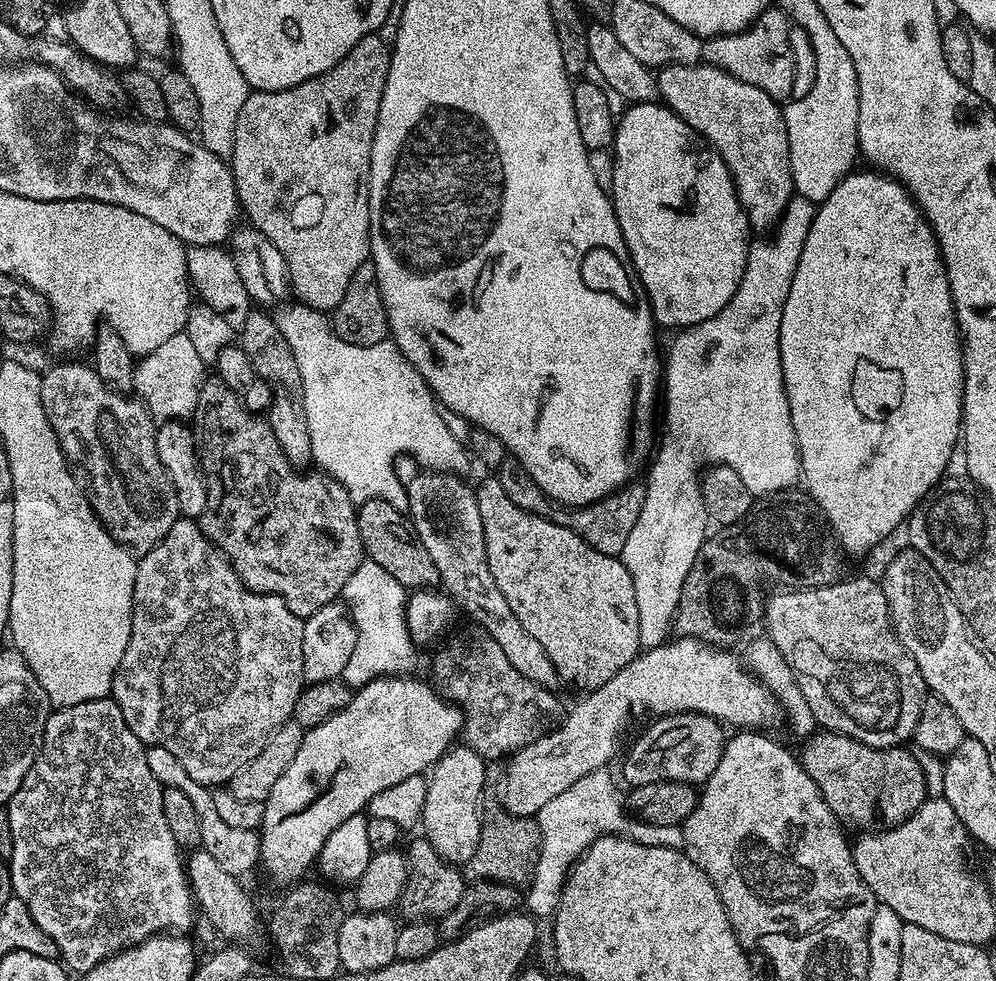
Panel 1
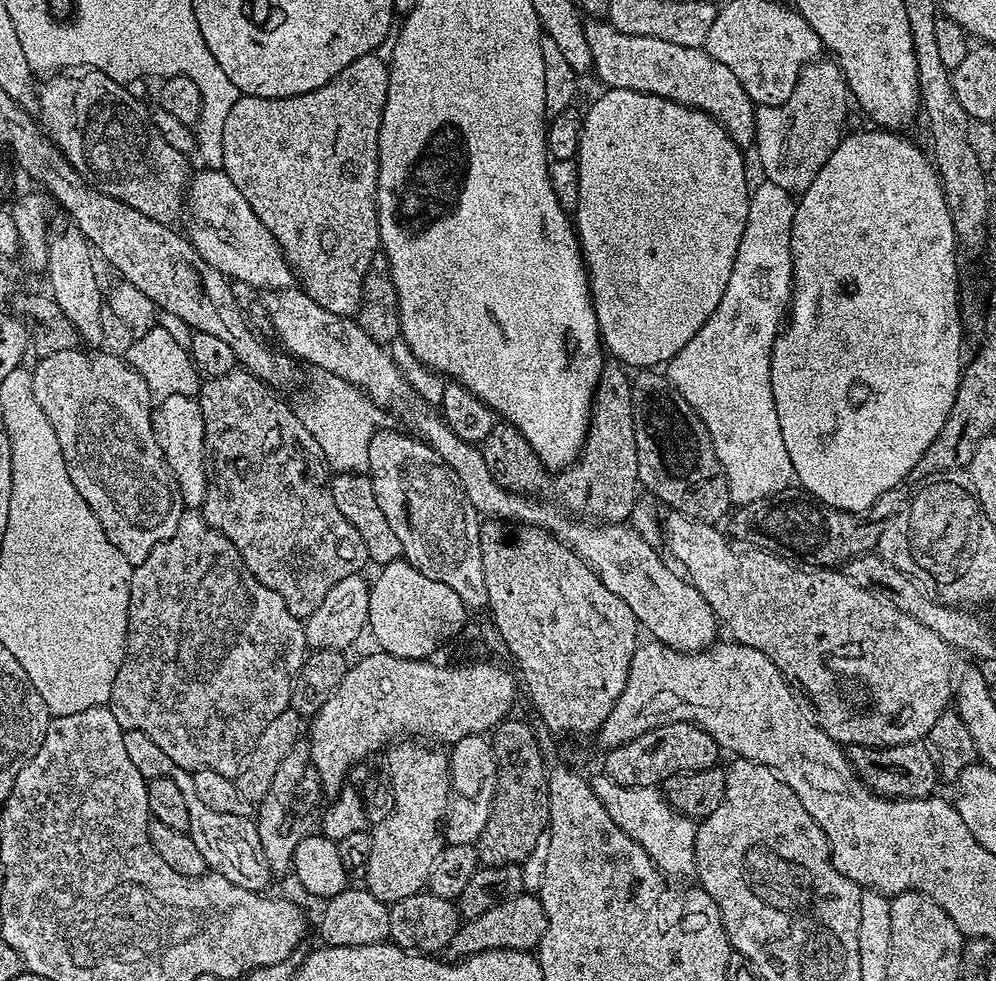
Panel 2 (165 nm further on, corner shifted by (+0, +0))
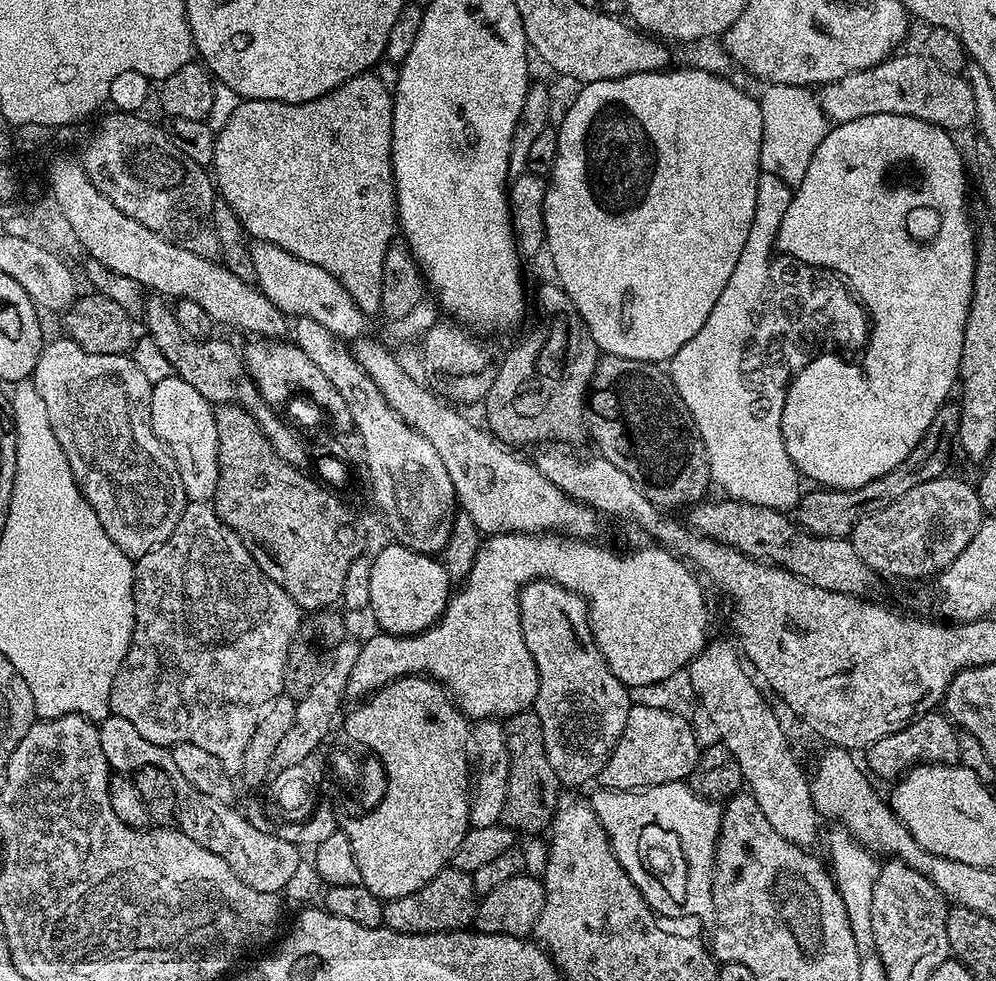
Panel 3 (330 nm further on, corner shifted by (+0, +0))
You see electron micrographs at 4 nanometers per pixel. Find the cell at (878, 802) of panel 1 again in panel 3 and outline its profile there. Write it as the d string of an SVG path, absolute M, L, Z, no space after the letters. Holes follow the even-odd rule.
M933 710L919 716L913 724L907 724L898 734L878 738L867 748L866 768L873 777L895 782L918 764L956 764L960 758L958 750L958 729L943 711Z

